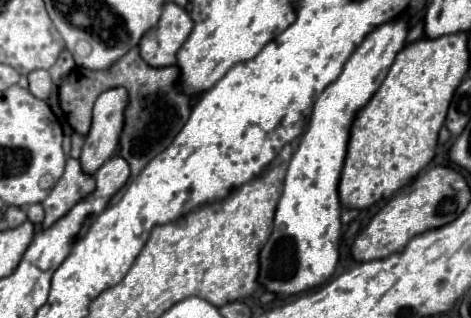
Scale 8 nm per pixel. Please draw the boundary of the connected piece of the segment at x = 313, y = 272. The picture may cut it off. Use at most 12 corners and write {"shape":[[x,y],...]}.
{"shape":[[376,27],[314,103],[260,285],[288,297],[338,263],[338,181],[356,113],[404,47]]}

